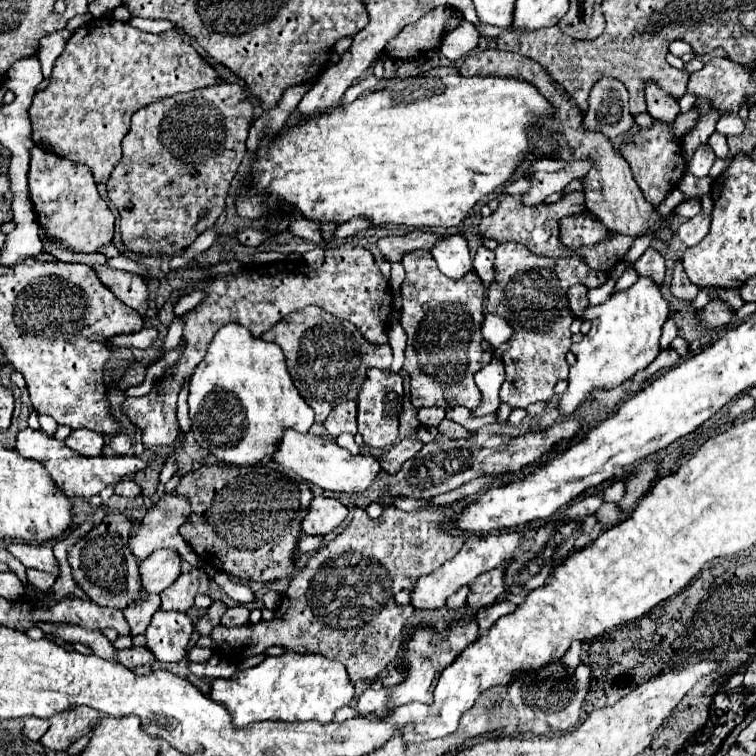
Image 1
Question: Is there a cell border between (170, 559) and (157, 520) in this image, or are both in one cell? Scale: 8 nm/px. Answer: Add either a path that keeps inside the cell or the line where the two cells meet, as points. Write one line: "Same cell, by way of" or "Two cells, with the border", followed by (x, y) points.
Two cells, with the border (139, 562), (144, 561), (155, 551), (164, 548), (175, 549), (182, 558)

